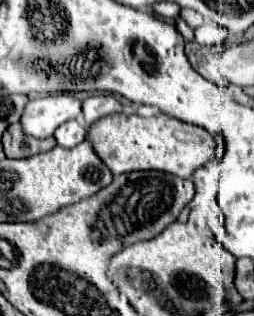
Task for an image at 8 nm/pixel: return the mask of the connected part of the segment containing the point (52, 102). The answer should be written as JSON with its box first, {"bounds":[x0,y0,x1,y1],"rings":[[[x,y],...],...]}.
{"bounds":[20,94,80,140],"rings":[[[58,94],[30,100],[24,108],[20,124],[24,134],[44,140],[50,138],[60,124],[76,120],[78,116],[80,100],[76,100],[72,94]]]}

